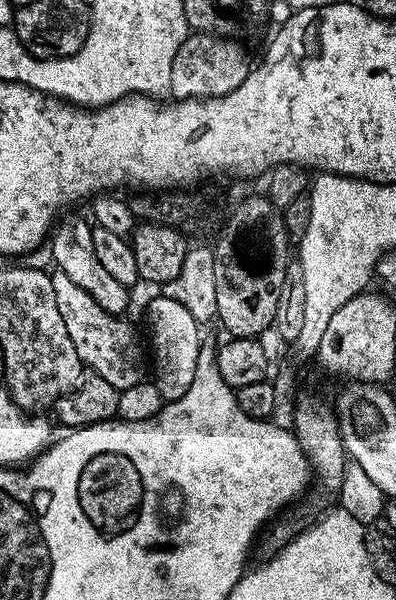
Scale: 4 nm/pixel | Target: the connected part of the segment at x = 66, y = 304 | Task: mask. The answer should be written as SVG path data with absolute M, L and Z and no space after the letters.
M53 270L51 277L54 285L54 301L58 304L58 313L62 313L66 333L70 333L70 341L74 341L74 349L78 349L78 357L85 368L91 374L110 381L110 385L114 385L119 392L141 383L145 378L144 355L146 359L146 351L145 348L144 351L140 348L140 339L136 336L135 329L127 323L127 318L112 315L106 309L102 309L102 305L98 305L98 301L94 301L94 297L90 297L90 293L86 293L86 289L78 289L78 285L74 285L74 281L70 281L70 277L66 277L66 273Z

